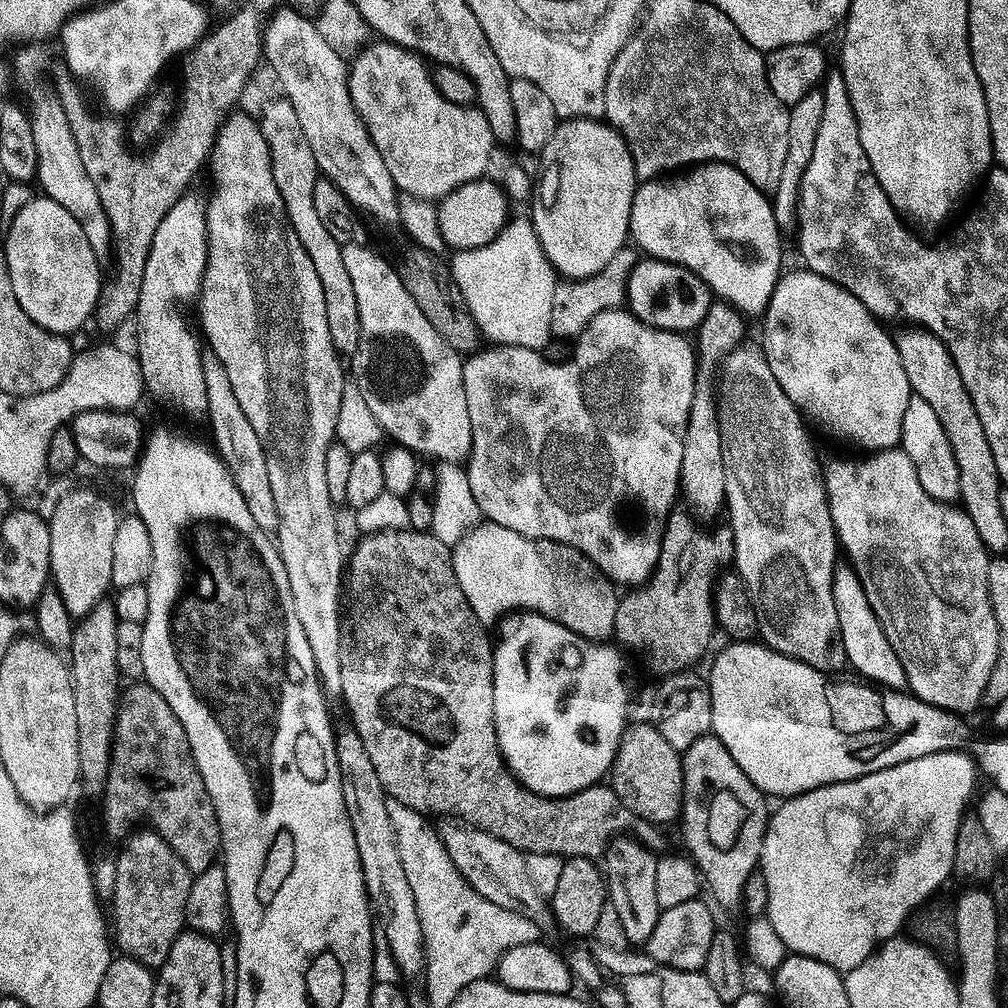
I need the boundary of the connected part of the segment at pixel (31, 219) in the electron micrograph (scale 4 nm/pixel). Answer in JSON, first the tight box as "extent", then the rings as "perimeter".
{"extent":[2,198,102,337],"perimeter":[[[35,198],[18,214],[5,240],[8,241],[2,244],[2,251],[8,259],[10,282],[14,282],[14,294],[18,294],[22,310],[26,310],[26,314],[35,324],[42,326],[42,330],[59,336],[75,337],[75,332],[87,320],[89,323],[95,317],[96,307],[100,304],[102,262],[94,254],[90,238],[82,234],[82,226],[78,226],[74,214],[70,214],[66,206],[58,206],[58,202],[47,198]]]}

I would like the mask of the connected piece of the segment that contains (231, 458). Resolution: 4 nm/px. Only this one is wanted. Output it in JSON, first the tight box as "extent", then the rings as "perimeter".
{"extent":[204,354,279,533],"perimeter":[[[208,354],[204,357],[204,373],[206,374],[206,398],[208,399],[206,420],[212,423],[212,436],[216,439],[215,451],[230,470],[238,490],[242,490],[242,498],[246,498],[246,507],[250,509],[254,522],[258,522],[260,529],[266,533],[279,533],[278,502],[274,502],[274,489],[270,487],[270,470],[266,462],[266,450],[262,450],[262,442],[258,438],[258,433],[254,431],[254,426],[250,426],[250,418],[246,418],[242,405],[239,404],[234,394],[234,385],[226,375],[226,366],[222,366],[222,362],[218,362],[216,356]]]}

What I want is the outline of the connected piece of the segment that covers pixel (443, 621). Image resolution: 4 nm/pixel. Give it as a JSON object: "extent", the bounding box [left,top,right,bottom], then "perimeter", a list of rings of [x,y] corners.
{"extent":[340,530,634,862],"perimeter":[[[407,530],[401,532],[380,532],[372,535],[365,535],[362,542],[356,548],[356,553],[351,553],[350,559],[346,564],[346,615],[342,620],[342,627],[344,629],[344,636],[340,640],[340,653],[342,654],[342,690],[344,691],[342,700],[343,703],[348,703],[348,712],[352,715],[351,727],[357,732],[362,738],[362,742],[366,746],[366,754],[370,754],[370,762],[374,762],[374,770],[378,770],[378,778],[382,782],[385,793],[391,799],[397,800],[402,806],[406,806],[410,810],[421,814],[427,814],[429,817],[432,816],[444,816],[440,818],[455,818],[457,821],[463,822],[471,827],[482,830],[486,834],[490,834],[494,838],[498,838],[502,842],[506,842],[510,846],[514,846],[518,851],[527,855],[556,855],[569,860],[572,859],[588,859],[595,862],[600,862],[605,859],[608,855],[608,849],[616,843],[617,840],[621,839],[628,832],[634,824],[634,817],[631,811],[626,808],[619,801],[618,794],[610,786],[597,786],[594,788],[587,788],[582,790],[578,794],[573,796],[563,796],[555,800],[549,796],[539,796],[534,794],[526,786],[522,786],[519,780],[512,775],[512,771],[508,769],[507,762],[504,761],[504,755],[500,749],[500,743],[498,742],[498,730],[496,729],[496,715],[494,714],[494,658],[496,653],[494,651],[494,640],[488,637],[485,621],[479,620],[474,614],[474,610],[470,606],[470,602],[466,598],[466,594],[462,594],[462,586],[458,586],[458,574],[454,570],[454,562],[452,561],[453,549],[447,548],[442,542],[438,542],[438,538],[432,535],[431,531],[424,530],[424,532],[414,532],[415,530]]]}

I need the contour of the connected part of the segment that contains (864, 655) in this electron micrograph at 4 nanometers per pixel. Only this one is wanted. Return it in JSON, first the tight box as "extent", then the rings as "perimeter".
{"extent":[834,566,908,692],"perimeter":[[[850,566],[837,567],[834,606],[838,606],[838,626],[842,626],[842,642],[846,646],[851,671],[879,687],[890,688],[894,692],[905,691],[908,688],[906,670],[902,670],[902,662],[898,662],[898,654],[894,654],[894,646],[890,646],[890,638],[886,638],[882,622],[878,622],[870,606],[870,598],[866,598],[866,590],[862,590],[862,582]]]}

